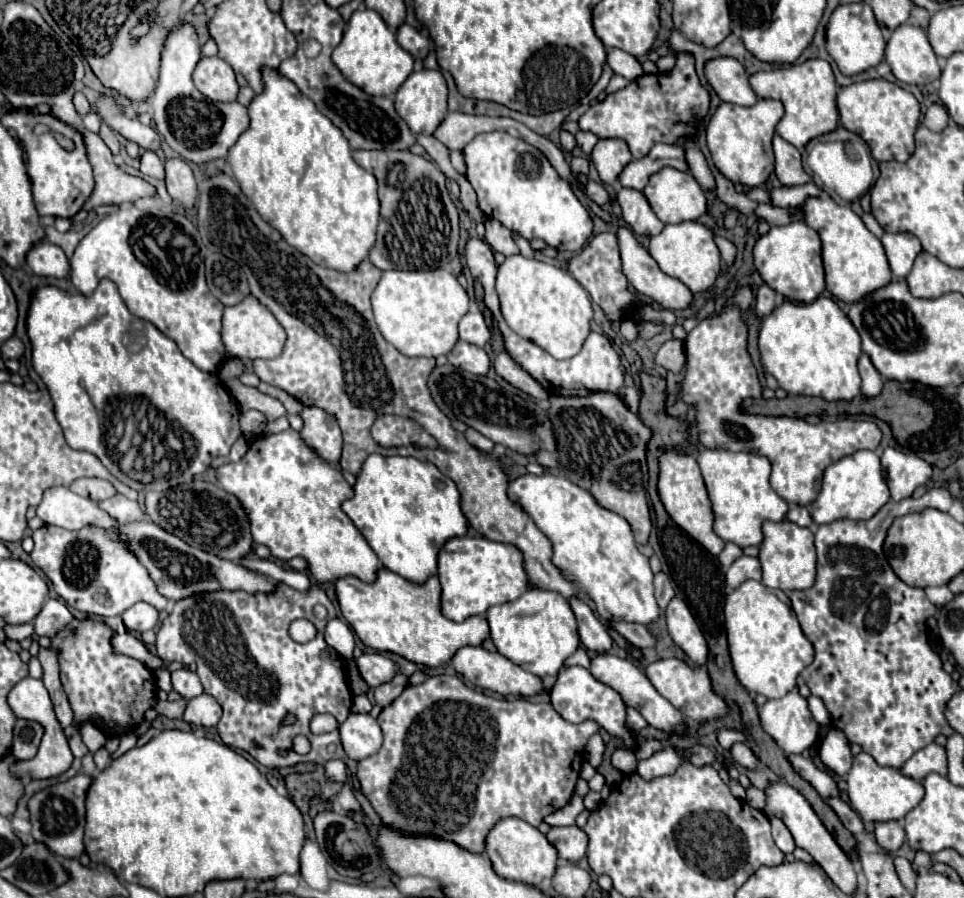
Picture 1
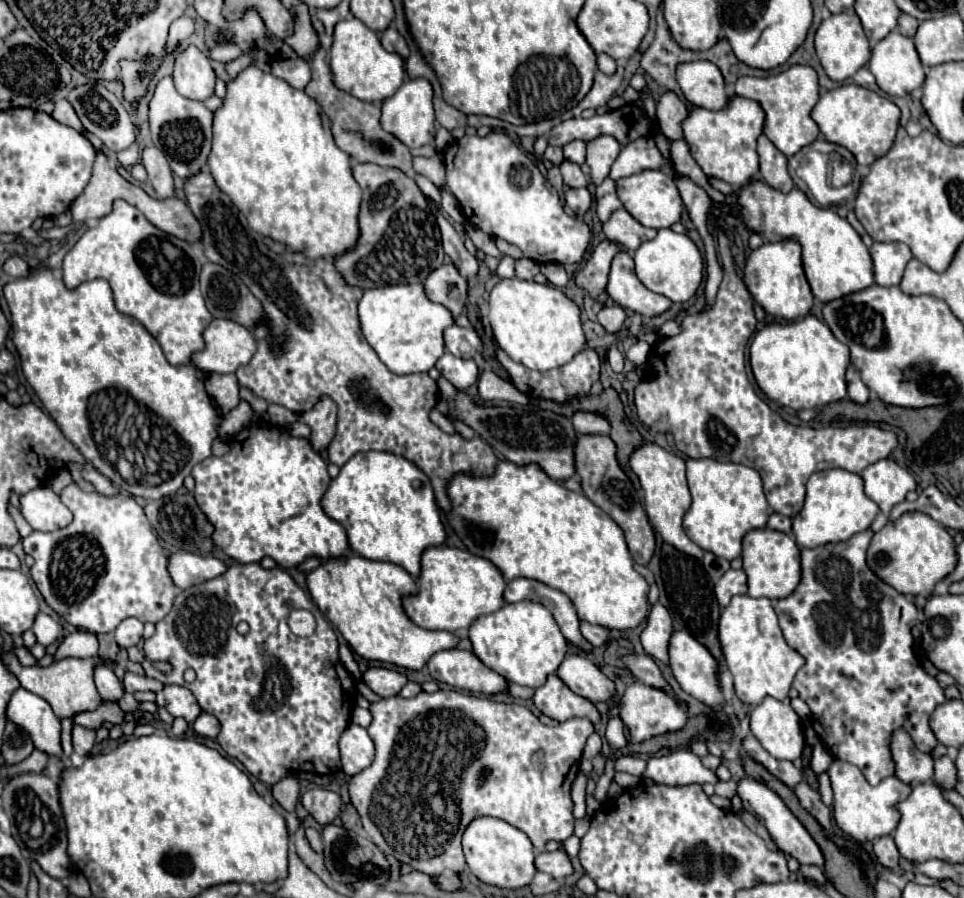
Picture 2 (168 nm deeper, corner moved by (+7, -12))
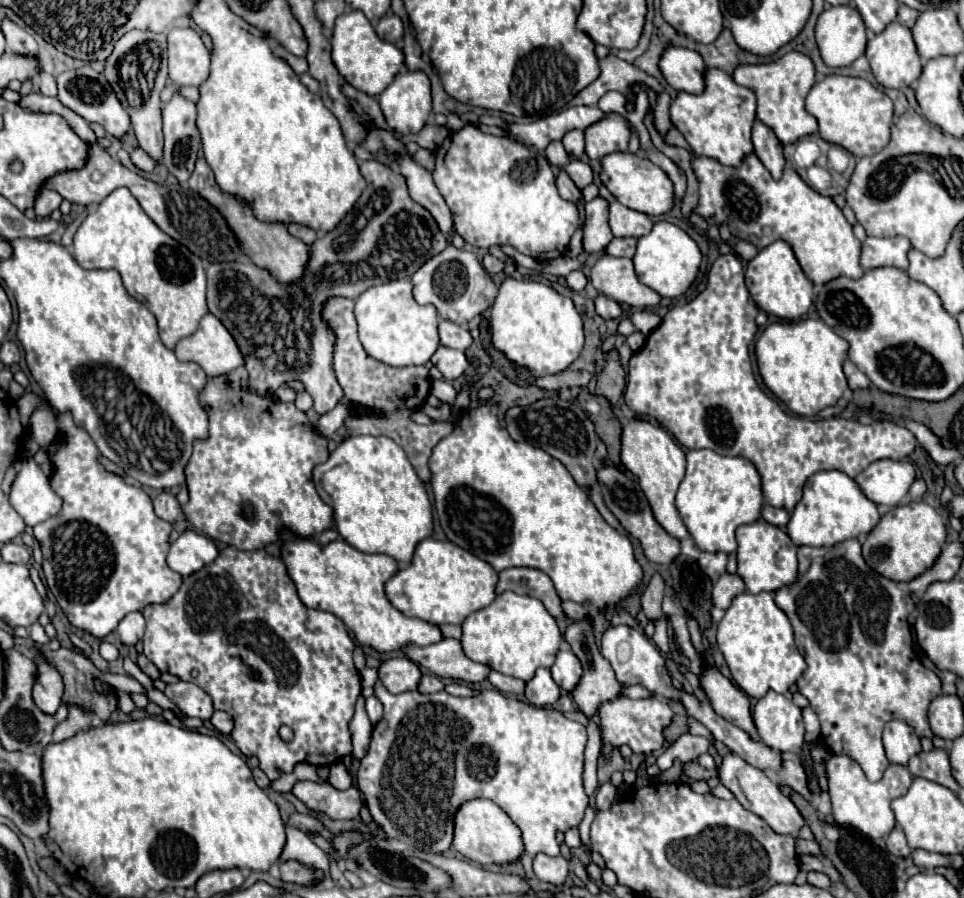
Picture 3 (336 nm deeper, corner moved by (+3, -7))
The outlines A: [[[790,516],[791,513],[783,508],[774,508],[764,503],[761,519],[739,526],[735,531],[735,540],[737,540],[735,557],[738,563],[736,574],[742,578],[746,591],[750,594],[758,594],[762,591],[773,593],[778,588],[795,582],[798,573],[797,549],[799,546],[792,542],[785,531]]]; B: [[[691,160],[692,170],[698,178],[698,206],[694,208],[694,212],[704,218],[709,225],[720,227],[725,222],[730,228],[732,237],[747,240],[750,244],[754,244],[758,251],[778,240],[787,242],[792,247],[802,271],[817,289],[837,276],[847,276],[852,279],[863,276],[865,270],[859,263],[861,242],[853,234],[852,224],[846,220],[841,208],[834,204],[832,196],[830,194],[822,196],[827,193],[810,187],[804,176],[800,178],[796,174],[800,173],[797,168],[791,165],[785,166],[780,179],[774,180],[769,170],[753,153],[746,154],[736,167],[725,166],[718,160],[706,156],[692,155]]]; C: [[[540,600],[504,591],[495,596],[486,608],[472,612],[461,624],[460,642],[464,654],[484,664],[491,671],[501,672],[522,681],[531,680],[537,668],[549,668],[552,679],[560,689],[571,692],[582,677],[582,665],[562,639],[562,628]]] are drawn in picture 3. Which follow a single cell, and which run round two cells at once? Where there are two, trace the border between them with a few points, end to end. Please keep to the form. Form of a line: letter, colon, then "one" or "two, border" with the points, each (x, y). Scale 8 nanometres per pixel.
A: two, border (761, 519), (773, 525), (784, 529)
B: one
C: two, border (564, 642), (555, 653), (549, 669)

